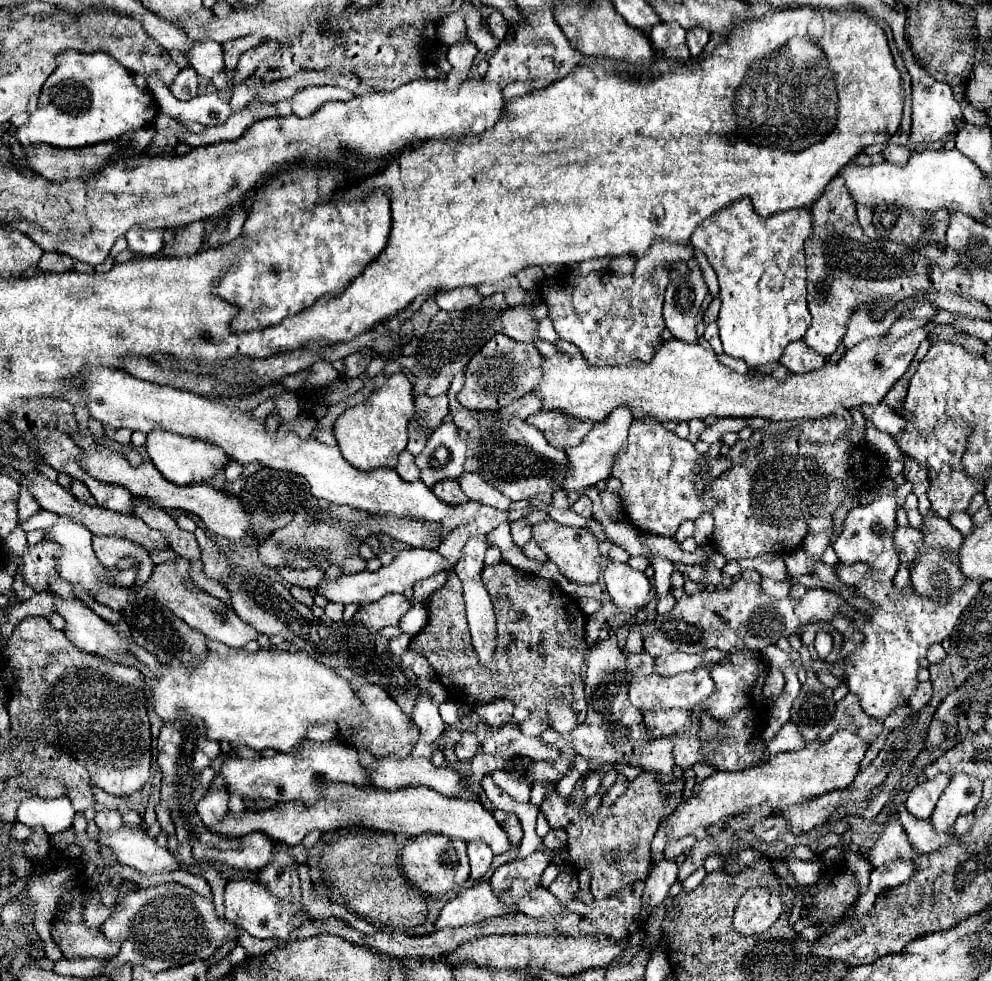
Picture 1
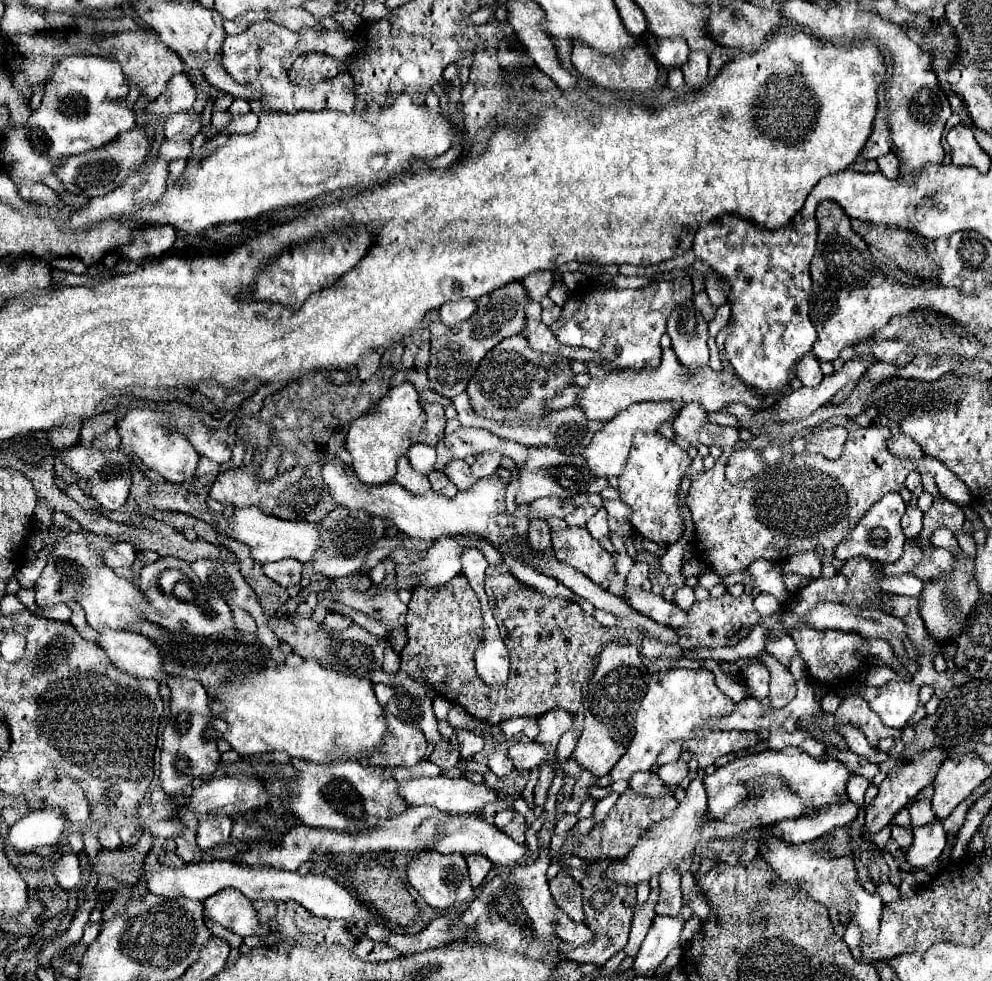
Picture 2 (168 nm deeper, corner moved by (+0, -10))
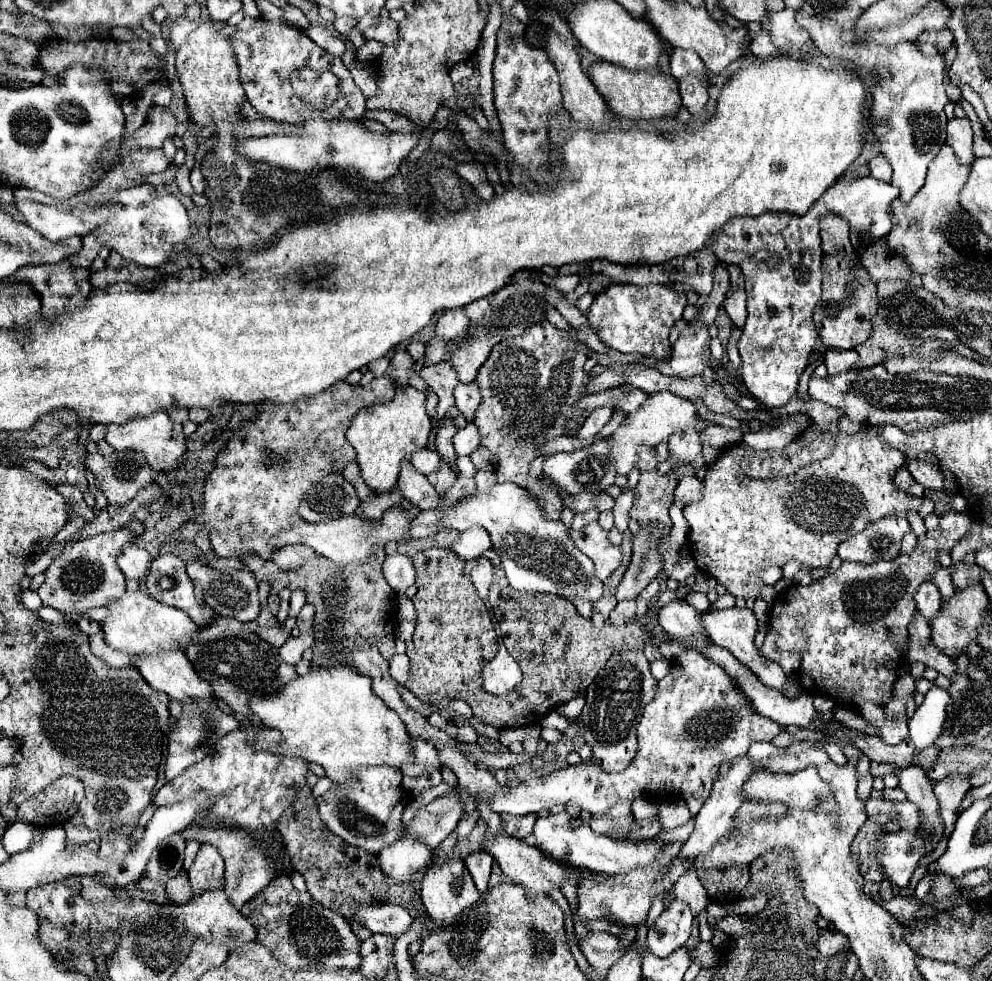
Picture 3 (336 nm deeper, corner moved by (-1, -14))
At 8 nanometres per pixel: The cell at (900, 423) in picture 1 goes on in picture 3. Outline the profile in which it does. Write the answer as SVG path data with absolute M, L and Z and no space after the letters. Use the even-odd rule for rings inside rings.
M917 460L917 462L909 462L907 470L927 490L939 490L939 492L945 490L945 476L937 464L927 464L927 462Z

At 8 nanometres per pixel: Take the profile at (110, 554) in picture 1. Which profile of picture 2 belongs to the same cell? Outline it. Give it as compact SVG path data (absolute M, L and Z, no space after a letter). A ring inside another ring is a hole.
M116 542L112 548L108 548L102 556L104 564L110 568L118 566L132 566L136 560L136 548L130 542Z

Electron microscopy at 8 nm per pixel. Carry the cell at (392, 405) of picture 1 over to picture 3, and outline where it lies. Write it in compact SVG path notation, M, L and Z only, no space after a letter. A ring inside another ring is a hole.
M401 386L395 398L385 404L373 404L353 418L347 440L357 450L357 464L361 468L361 478L373 492L391 492L397 484L397 474L403 460L425 448L427 436L431 432L431 420L425 412L427 396L413 386Z

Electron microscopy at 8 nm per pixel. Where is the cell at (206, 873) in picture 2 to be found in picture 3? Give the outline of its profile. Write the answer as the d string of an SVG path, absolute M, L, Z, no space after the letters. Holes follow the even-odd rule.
M377 904L377 906L361 908L353 916L353 922L359 922L361 926L367 926L371 932L401 936L409 930L409 926L413 924L413 918L403 906Z

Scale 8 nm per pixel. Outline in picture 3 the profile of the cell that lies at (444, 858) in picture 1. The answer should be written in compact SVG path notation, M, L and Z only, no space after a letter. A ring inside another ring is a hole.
M447 858L447 860L437 860L425 872L425 878L421 884L421 900L423 900L425 910L431 920L435 920L437 924L449 926L449 924L453 924L457 914L461 914L465 908L473 906L479 900L479 890L475 888L475 882L473 882L469 870L465 868L465 864L457 858L453 858L453 860Z

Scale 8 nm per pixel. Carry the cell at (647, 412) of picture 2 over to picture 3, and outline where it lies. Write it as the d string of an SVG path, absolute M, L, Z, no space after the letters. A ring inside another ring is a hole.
M669 392L651 394L647 398L647 402L637 412L627 414L627 420L611 436L613 438L613 450L609 452L609 460L617 468L617 474L627 476L631 472L633 464L635 464L635 458L637 458L637 452L639 452L641 446L657 446L663 440L667 440L673 432L699 430L699 428L705 428L705 426L709 426L709 422L705 424L705 420L699 418L697 408L695 408L693 402L689 402L685 398L679 398L675 394L669 394Z

